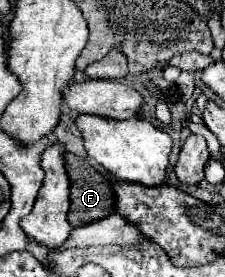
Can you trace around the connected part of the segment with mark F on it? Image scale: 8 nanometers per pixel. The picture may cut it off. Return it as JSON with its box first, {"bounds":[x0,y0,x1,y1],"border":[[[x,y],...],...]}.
{"bounds":[64,153,114,227],"border":[[[66,153],[64,161],[70,177],[70,225],[82,227],[88,221],[108,217],[114,211],[110,183],[80,155]]]}

